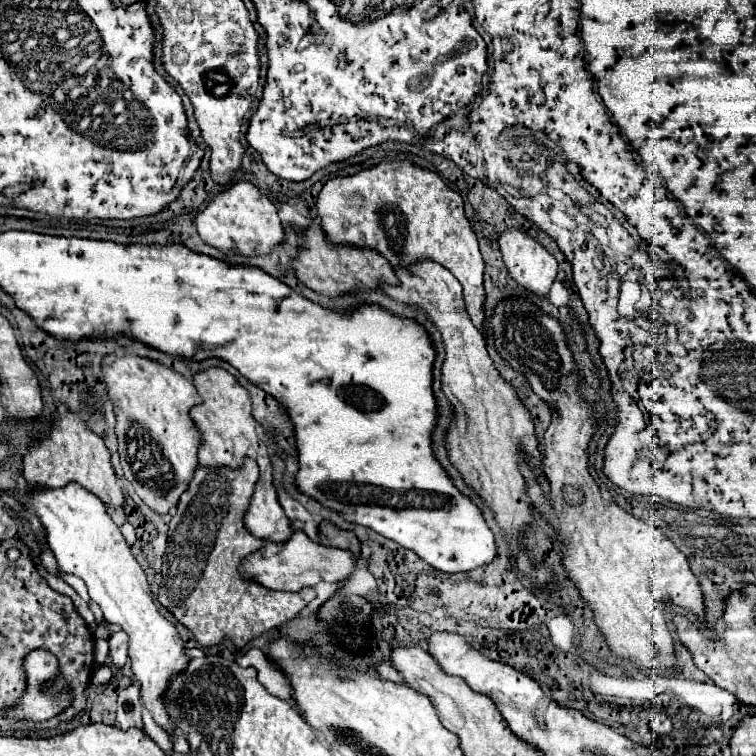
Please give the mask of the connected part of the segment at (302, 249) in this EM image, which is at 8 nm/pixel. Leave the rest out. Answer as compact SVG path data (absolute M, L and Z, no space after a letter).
M310 224L306 230L302 230L300 236L302 246L298 246L298 254L292 260L292 268L296 270L296 278L316 292L336 296L354 288L374 288L380 280L388 284L398 284L398 278L394 276L390 262L372 248L334 244L328 240L320 224Z

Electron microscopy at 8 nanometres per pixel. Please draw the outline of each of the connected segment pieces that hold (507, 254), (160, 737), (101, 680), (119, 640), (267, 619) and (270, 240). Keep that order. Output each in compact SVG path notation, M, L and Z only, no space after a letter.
M518 228L504 230L498 244L510 276L526 290L546 296L558 270L554 256L536 238Z
M143 708L142 711L142 720L144 723L145 732L166 752L166 754L170 754L173 751L173 744L169 739L169 736L165 731L155 723L151 713Z
M102 665L94 668L91 676L91 683L93 683L93 685L95 686L105 685L110 682L112 677L113 674L111 667L107 665Z
M120 630L120 632L112 634L110 640L108 640L108 644L110 644L112 664L118 666L118 668L122 668L124 662L126 662L126 658L128 658L128 636L126 636L126 632Z
M244 458L240 468L214 468L214 466L198 466L186 492L180 496L176 506L176 514L172 516L170 530L168 530L168 548L162 556L162 576L164 582L160 586L158 602L164 604L178 622L190 628L196 640L202 646L214 646L222 642L222 638L230 638L236 648L242 648L252 638L260 636L262 632L280 626L292 620L302 608L306 608L314 598L314 588L302 588L300 592L274 591L264 588L254 580L244 580L240 572L240 564L246 556L258 552L266 540L250 536L244 526L244 514L248 510L250 498L254 494L254 486L258 482L258 464L252 458Z
M238 180L224 192L216 194L214 200L194 216L194 226L206 244L216 246L222 252L232 250L246 256L268 254L272 252L274 244L284 240L284 230L276 206L248 180Z

